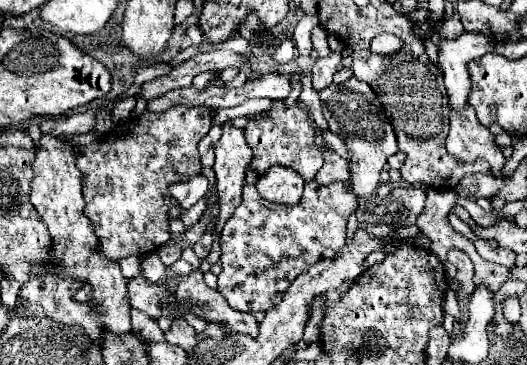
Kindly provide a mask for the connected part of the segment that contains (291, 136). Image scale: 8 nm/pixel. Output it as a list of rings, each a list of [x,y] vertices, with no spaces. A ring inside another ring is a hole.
[[[274,100],[274,104],[270,106],[264,118],[248,120],[244,132],[246,132],[248,146],[252,148],[252,160],[248,168],[252,168],[258,176],[262,176],[270,166],[278,164],[278,166],[294,168],[308,182],[316,176],[318,168],[324,162],[322,152],[314,146],[314,132],[316,132],[314,122],[308,118],[304,110],[286,108],[282,100]]]

